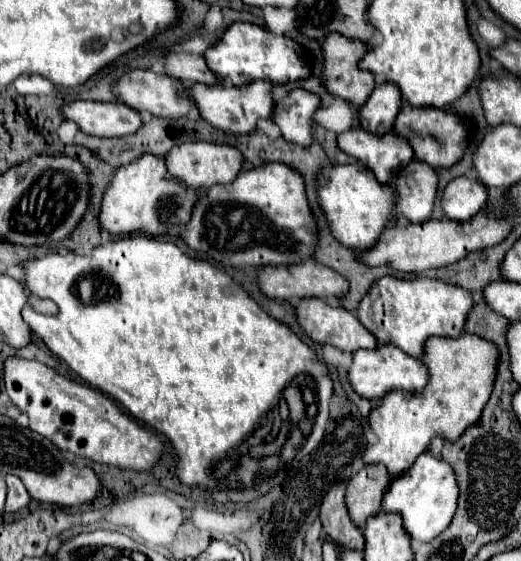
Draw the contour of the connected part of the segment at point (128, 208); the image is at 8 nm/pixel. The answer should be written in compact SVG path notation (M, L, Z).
M147 153L141 155L137 161L117 169L101 201L101 211L97 215L99 227L111 235L163 235L171 229L175 229L177 233L179 227L185 225L191 217L193 203L203 193L205 191L187 191L183 183L167 175L167 169L163 167L163 157L153 157Z

